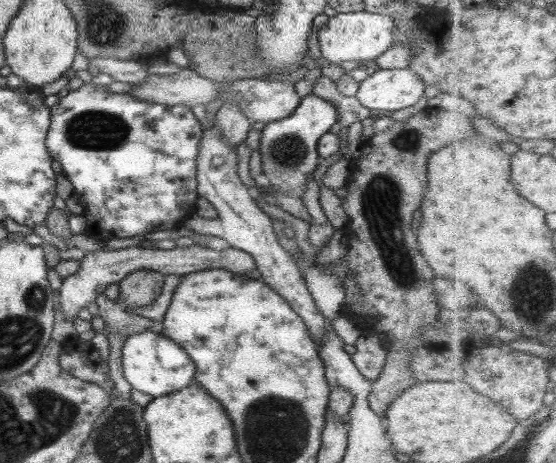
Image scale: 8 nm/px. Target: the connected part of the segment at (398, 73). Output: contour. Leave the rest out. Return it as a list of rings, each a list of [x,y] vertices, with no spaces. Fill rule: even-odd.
[[[378,68],[359,83],[355,98],[366,109],[393,112],[410,107],[420,96],[430,93],[424,82],[410,71],[404,69]]]

